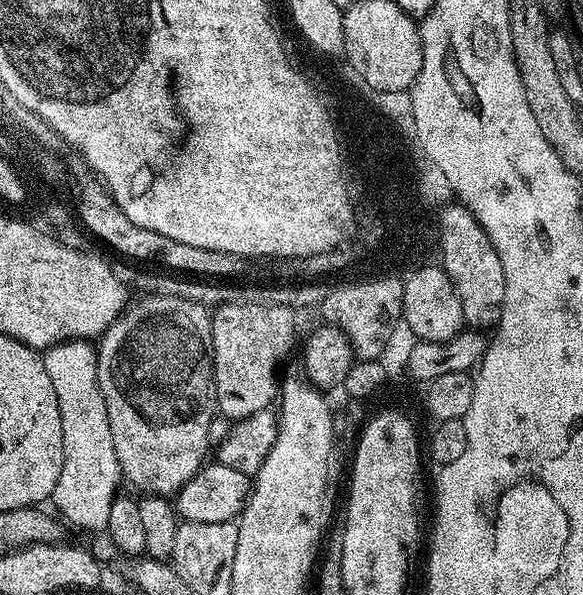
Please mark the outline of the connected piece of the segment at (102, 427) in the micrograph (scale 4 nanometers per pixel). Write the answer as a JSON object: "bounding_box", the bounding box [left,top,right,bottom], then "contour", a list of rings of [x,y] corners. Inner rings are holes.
{"bounding_box":[43,340,122,531],"contour":[[[88,340],[60,342],[49,350],[43,351],[46,372],[50,375],[50,384],[54,384],[54,396],[58,396],[58,412],[62,416],[62,444],[64,459],[62,460],[62,476],[58,476],[58,484],[54,484],[51,505],[56,505],[55,513],[82,526],[86,530],[107,531],[110,520],[110,504],[118,497],[118,482],[122,480],[118,456],[114,452],[114,436],[110,436],[110,420],[106,416],[106,404],[102,400],[102,392],[98,388],[98,368],[96,367],[97,347]]]}

